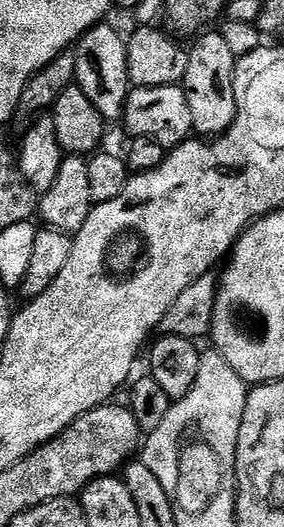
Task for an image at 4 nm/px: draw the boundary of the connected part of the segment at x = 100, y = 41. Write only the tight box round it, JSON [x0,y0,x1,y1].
[72,24,132,120]

